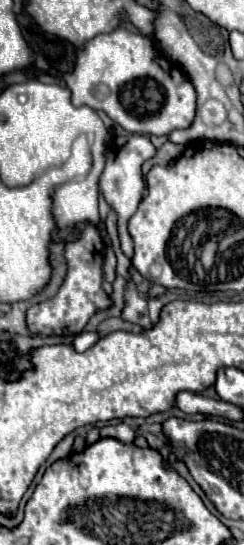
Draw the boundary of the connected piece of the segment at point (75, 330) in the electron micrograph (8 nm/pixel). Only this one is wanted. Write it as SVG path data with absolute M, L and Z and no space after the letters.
M92 224L86 226L78 240L66 242L64 246L64 258L68 264L66 278L52 298L40 304L32 304L26 310L26 326L30 332L42 336L76 336L84 330L88 320L98 310L108 310L112 306L112 300L102 288L102 260L104 260L102 248L104 248L102 236L98 228L94 228Z

